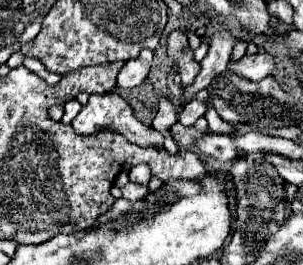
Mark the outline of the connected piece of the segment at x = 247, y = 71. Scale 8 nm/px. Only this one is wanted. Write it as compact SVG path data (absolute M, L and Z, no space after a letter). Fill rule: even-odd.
M252 54L252 56L242 56L240 60L236 62L228 62L228 70L238 74L238 76L244 76L248 80L262 80L266 76L272 74L274 70L274 58L268 56L268 54Z

